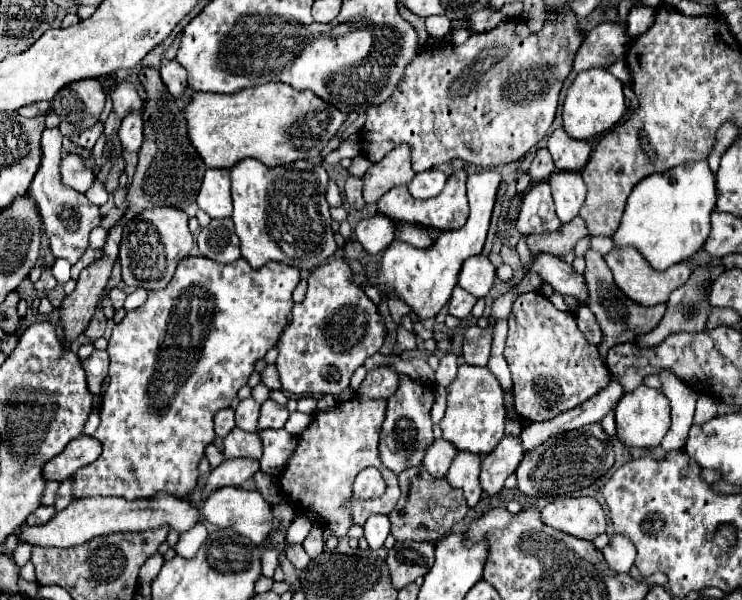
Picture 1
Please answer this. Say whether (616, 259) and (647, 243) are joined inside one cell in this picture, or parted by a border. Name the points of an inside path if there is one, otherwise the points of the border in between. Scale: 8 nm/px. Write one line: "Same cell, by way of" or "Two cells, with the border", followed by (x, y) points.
Two cells, with the border (615, 247), (625, 248), (626, 246), (634, 246), (659, 271), (667, 270), (670, 266), (680, 262), (690, 262)

